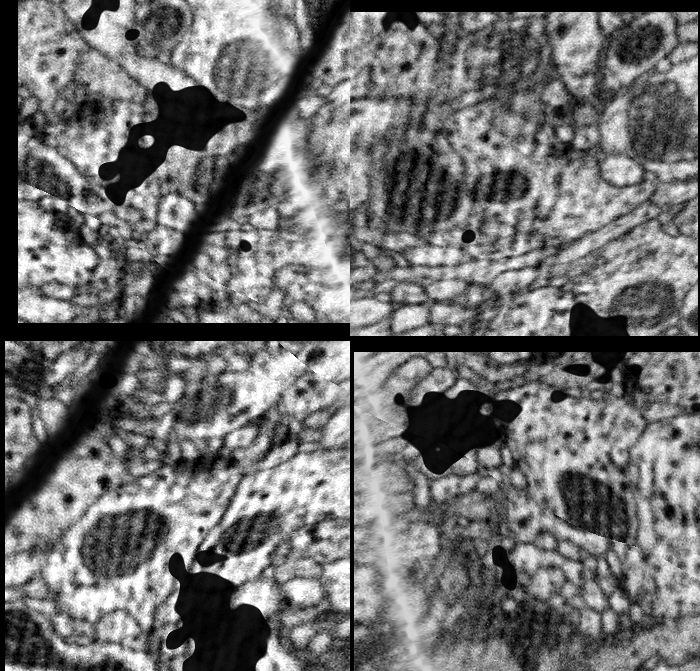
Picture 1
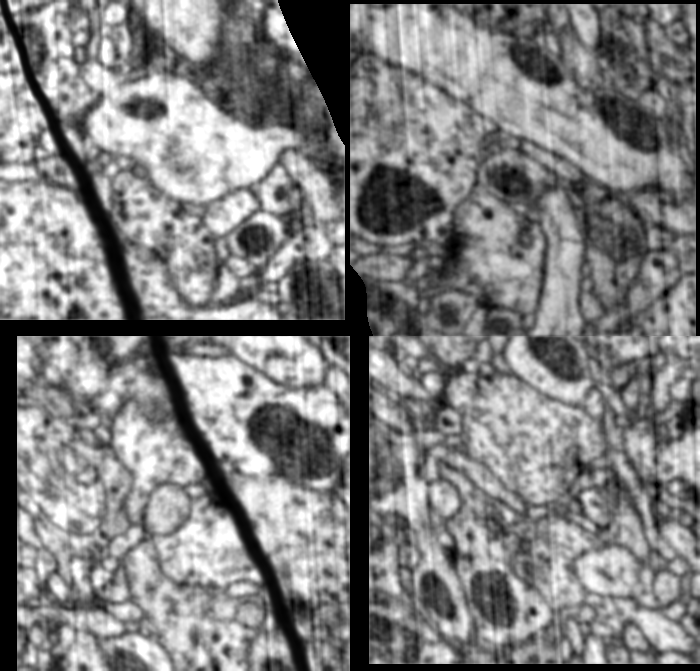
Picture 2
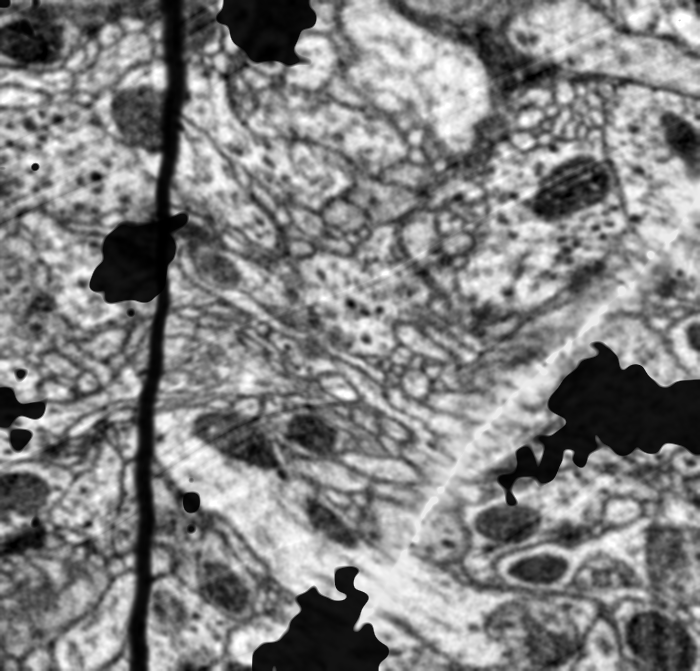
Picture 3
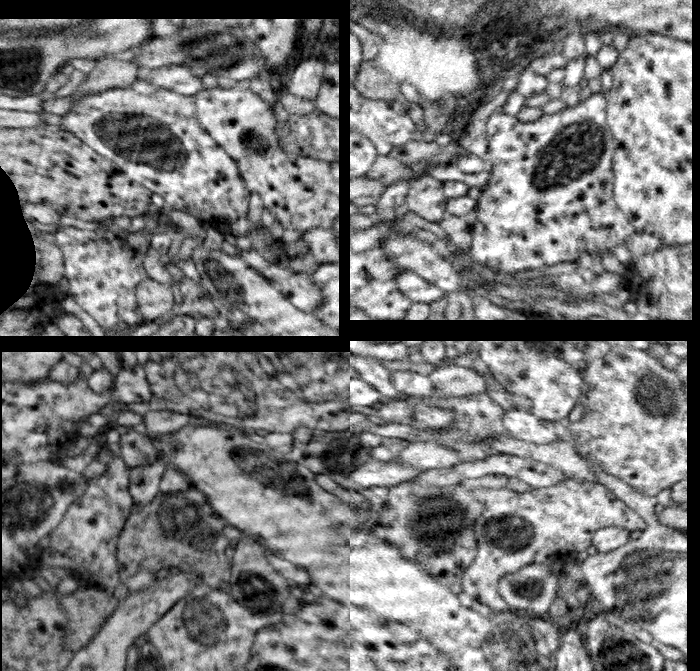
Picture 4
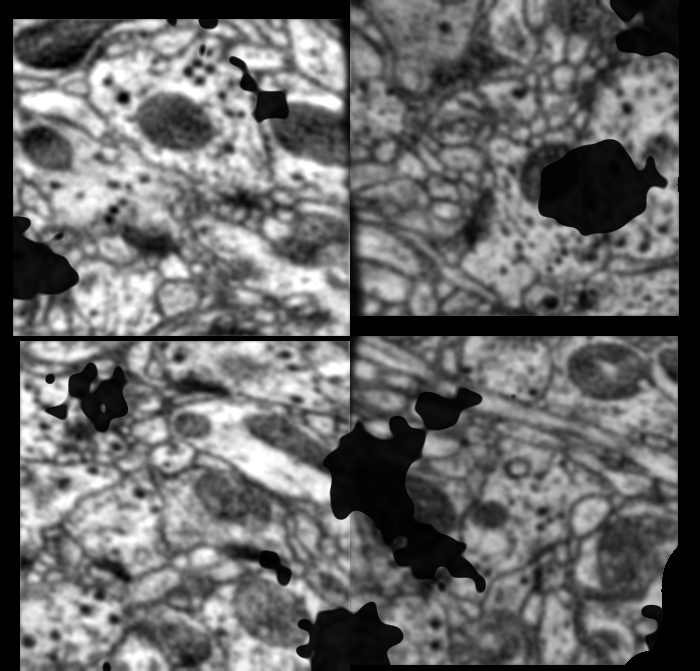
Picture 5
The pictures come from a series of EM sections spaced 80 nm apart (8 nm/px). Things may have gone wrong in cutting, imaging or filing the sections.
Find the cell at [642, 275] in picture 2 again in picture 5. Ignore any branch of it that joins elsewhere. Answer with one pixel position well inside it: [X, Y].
[174, 456]

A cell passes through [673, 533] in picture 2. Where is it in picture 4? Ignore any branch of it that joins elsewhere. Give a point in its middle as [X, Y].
[418, 290]

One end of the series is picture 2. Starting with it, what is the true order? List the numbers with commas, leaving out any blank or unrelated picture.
2, 3, 4, 1, 5

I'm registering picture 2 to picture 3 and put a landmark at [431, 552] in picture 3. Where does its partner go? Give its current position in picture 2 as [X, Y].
[475, 10]

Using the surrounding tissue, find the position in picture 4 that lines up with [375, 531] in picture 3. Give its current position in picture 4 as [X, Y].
[396, 525]

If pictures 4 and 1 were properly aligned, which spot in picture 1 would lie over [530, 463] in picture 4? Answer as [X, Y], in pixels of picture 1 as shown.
[520, 249]

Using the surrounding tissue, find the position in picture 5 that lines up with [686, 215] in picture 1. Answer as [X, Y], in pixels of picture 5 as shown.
[645, 457]

